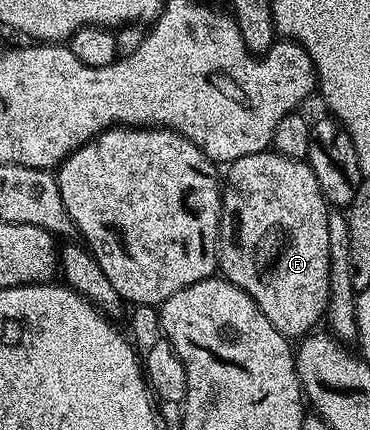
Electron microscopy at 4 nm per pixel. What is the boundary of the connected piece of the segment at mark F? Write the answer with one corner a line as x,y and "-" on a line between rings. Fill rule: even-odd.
266,150
259,154
247,154
247,158
239,158
228,165
223,172
223,187
221,190
221,233
217,239
217,267
220,275
229,280
239,290
243,290
263,310
263,314
285,337
304,338
322,323
329,306
329,247
327,246
327,218
331,208
319,182
311,170
311,166
304,159
285,157
276,150

